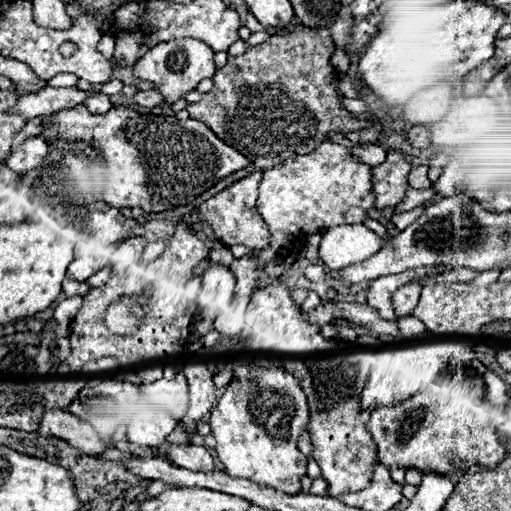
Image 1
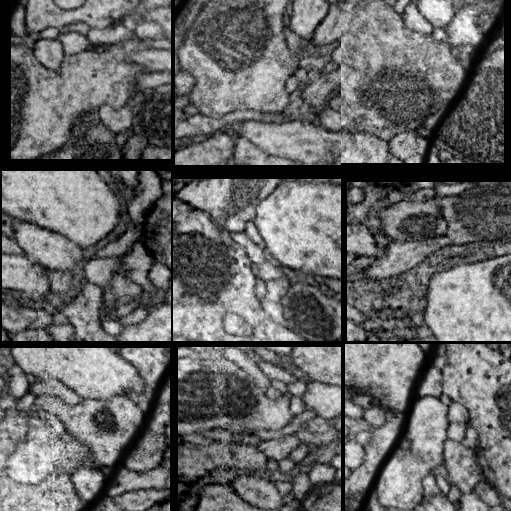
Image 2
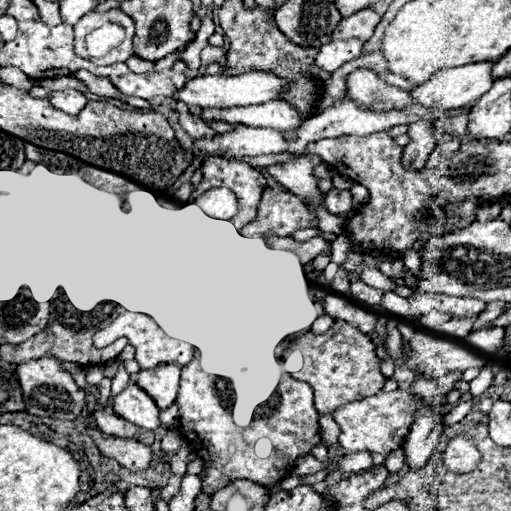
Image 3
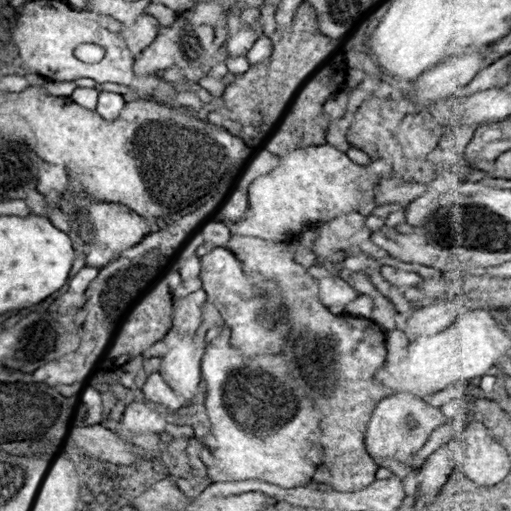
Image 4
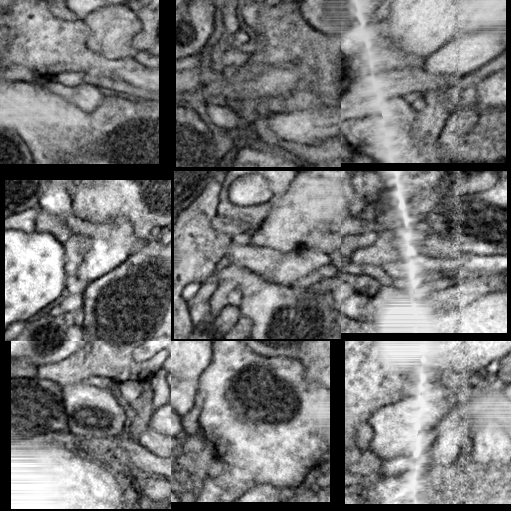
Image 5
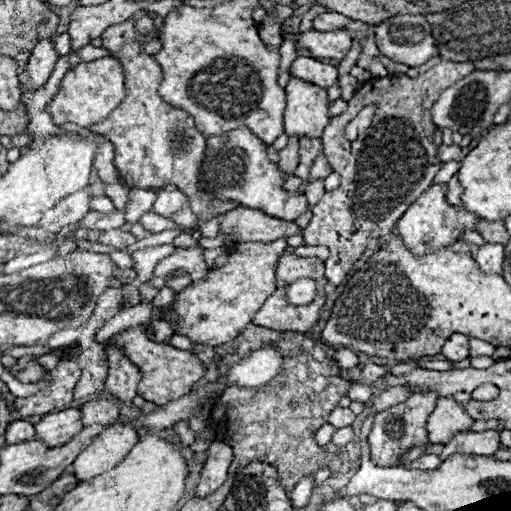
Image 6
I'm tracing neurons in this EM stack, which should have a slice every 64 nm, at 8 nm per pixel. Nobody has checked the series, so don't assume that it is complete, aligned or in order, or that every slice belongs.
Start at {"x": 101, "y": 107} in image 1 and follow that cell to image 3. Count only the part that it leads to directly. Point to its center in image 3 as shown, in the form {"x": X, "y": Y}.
{"x": 72, "y": 102}

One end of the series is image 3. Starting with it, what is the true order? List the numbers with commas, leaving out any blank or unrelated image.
3, 5, 6, 4, 2, 1

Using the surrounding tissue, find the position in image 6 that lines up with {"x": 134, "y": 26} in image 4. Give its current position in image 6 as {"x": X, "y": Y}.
{"x": 448, "y": 428}

